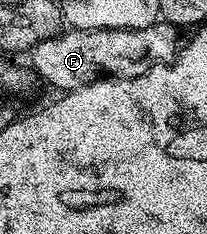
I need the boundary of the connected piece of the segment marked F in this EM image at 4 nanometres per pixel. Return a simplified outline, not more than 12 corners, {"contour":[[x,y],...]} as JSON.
{"contour":[[68,29],[29,51],[56,91],[175,61],[180,31]]}

